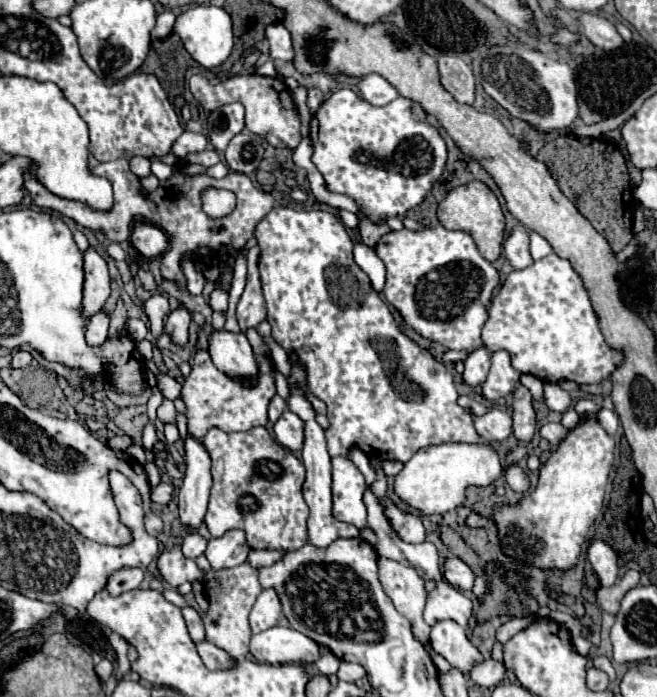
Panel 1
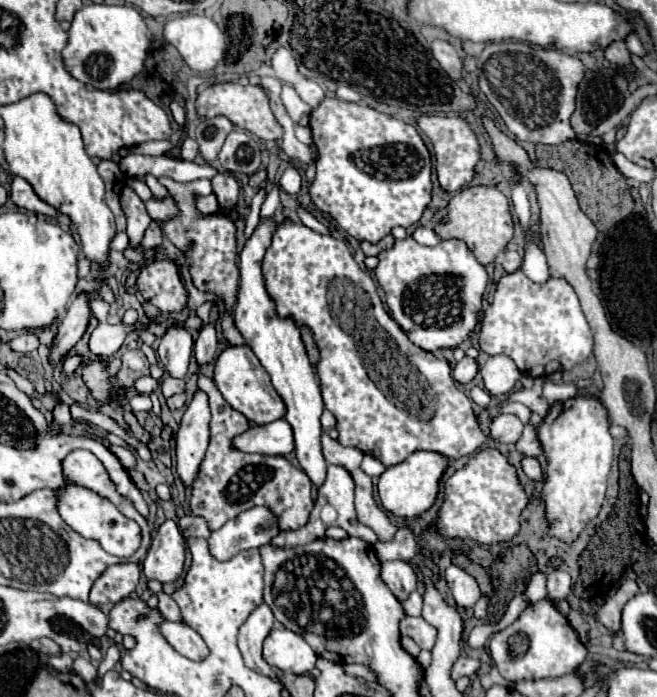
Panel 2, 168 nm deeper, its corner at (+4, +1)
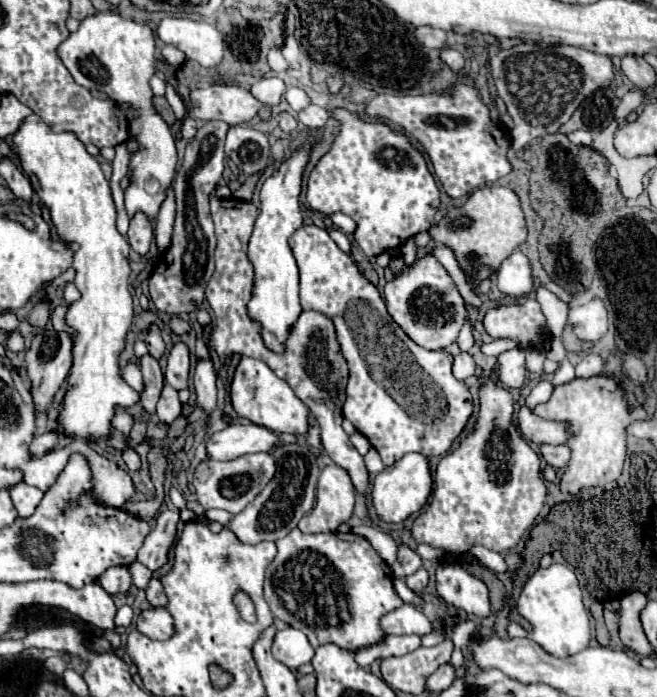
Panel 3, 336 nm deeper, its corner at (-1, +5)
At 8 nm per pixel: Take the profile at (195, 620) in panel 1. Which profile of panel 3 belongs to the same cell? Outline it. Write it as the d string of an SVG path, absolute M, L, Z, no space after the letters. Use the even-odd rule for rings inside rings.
M151 580L149 582L149 588L145 590L147 592L147 600L149 600L149 604L151 606L167 606L167 594L165 594L165 590L163 590L163 584L159 582L159 580Z

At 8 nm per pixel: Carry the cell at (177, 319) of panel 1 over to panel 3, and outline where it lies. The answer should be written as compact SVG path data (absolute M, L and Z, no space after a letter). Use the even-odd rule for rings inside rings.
M177 342L169 350L167 368L165 368L165 380L175 390L187 388L187 380L189 380L189 348L187 348L185 342Z

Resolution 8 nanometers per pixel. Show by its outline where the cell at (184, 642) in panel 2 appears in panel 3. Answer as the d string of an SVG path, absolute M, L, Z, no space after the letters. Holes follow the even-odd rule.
M151 608L137 618L137 630L153 640L169 640L175 634L175 620L167 608Z

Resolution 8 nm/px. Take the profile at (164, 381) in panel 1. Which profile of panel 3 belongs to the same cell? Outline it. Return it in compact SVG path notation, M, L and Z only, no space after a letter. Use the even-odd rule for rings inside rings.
M153 356L141 358L141 372L143 372L143 380L145 380L145 390L141 392L141 402L143 402L145 410L151 414L155 410L157 398L163 388L163 372Z

